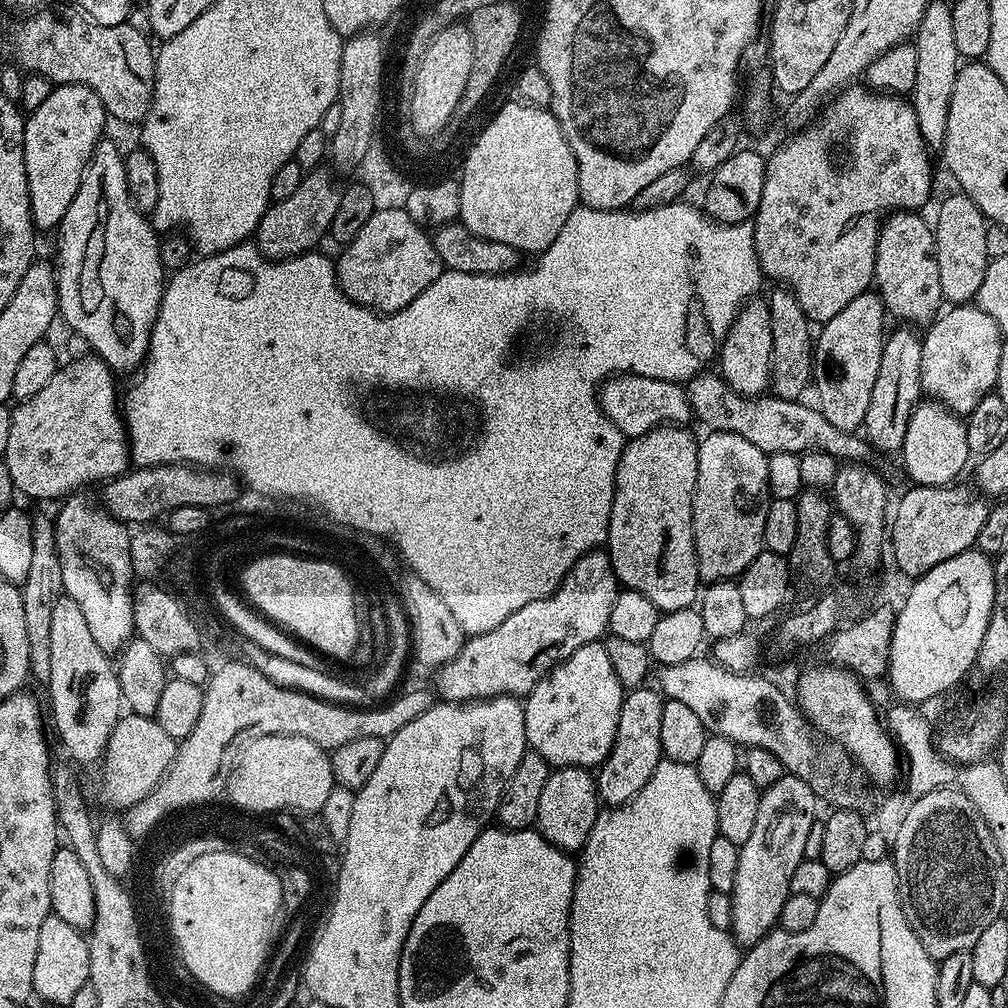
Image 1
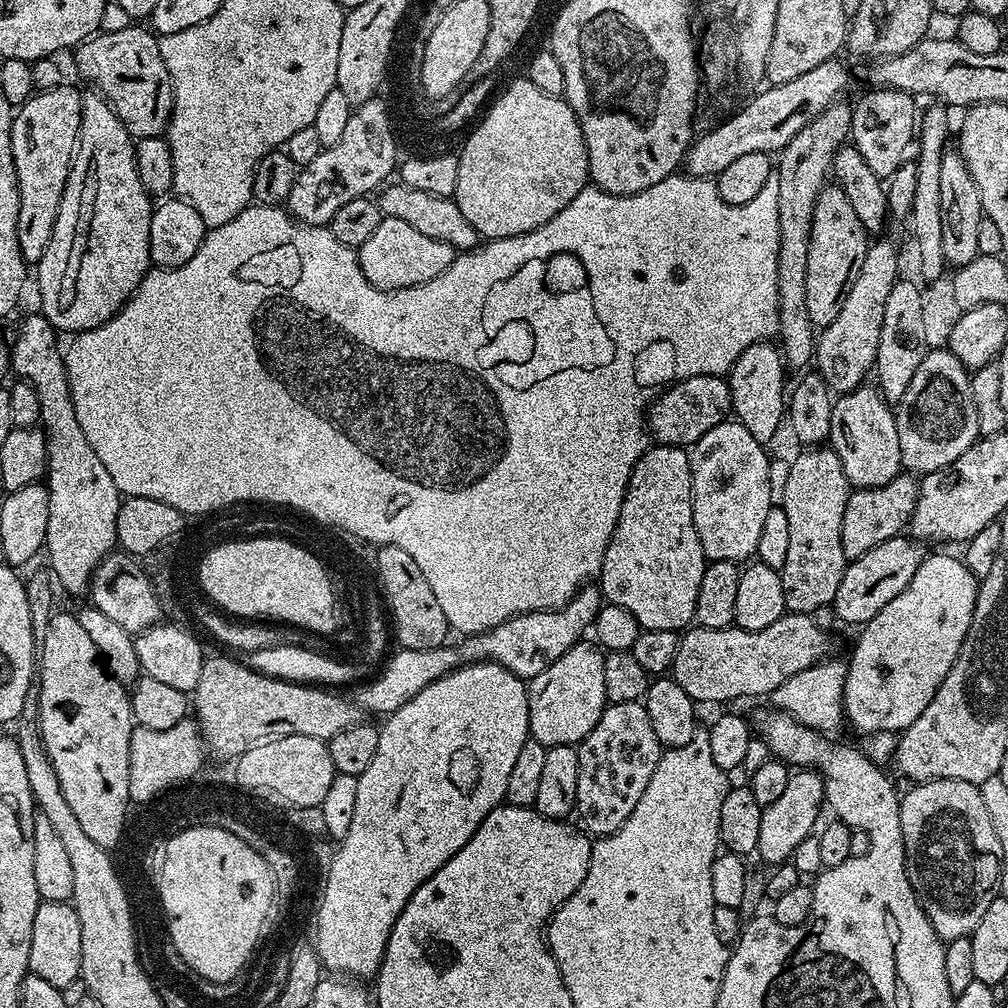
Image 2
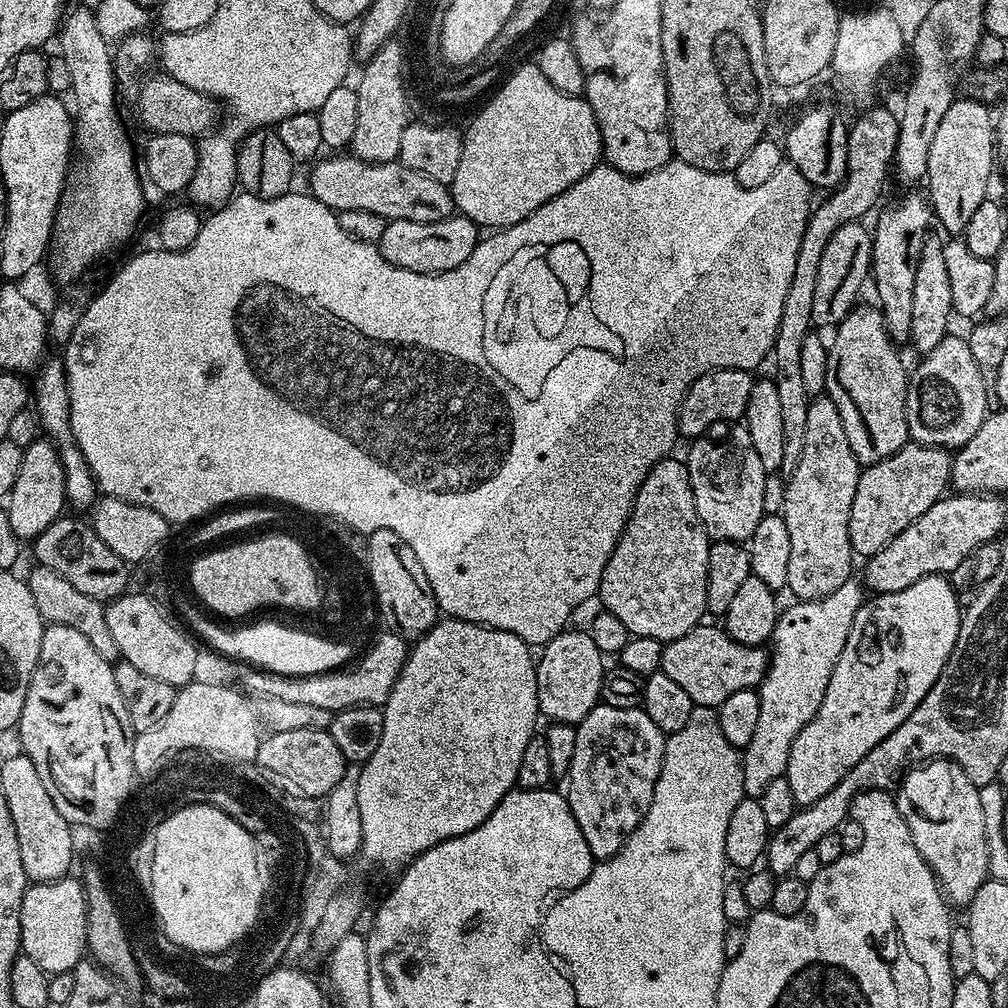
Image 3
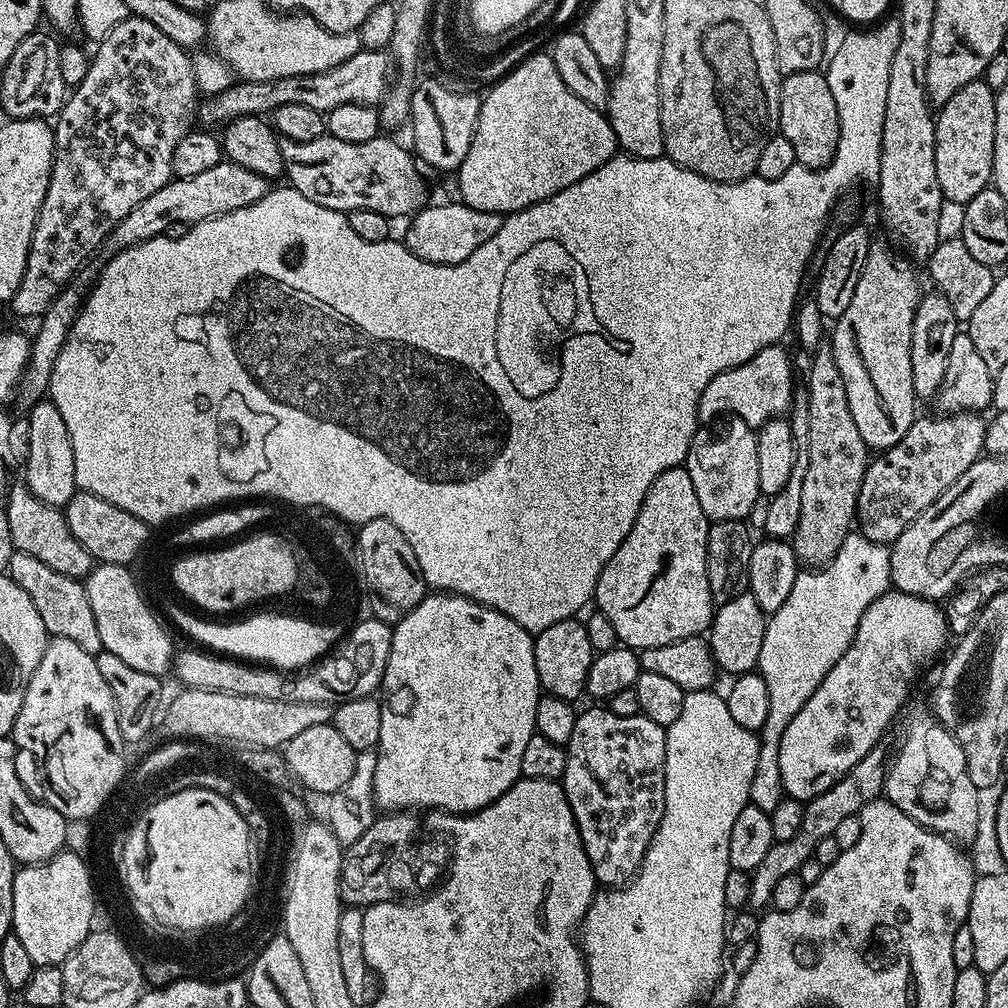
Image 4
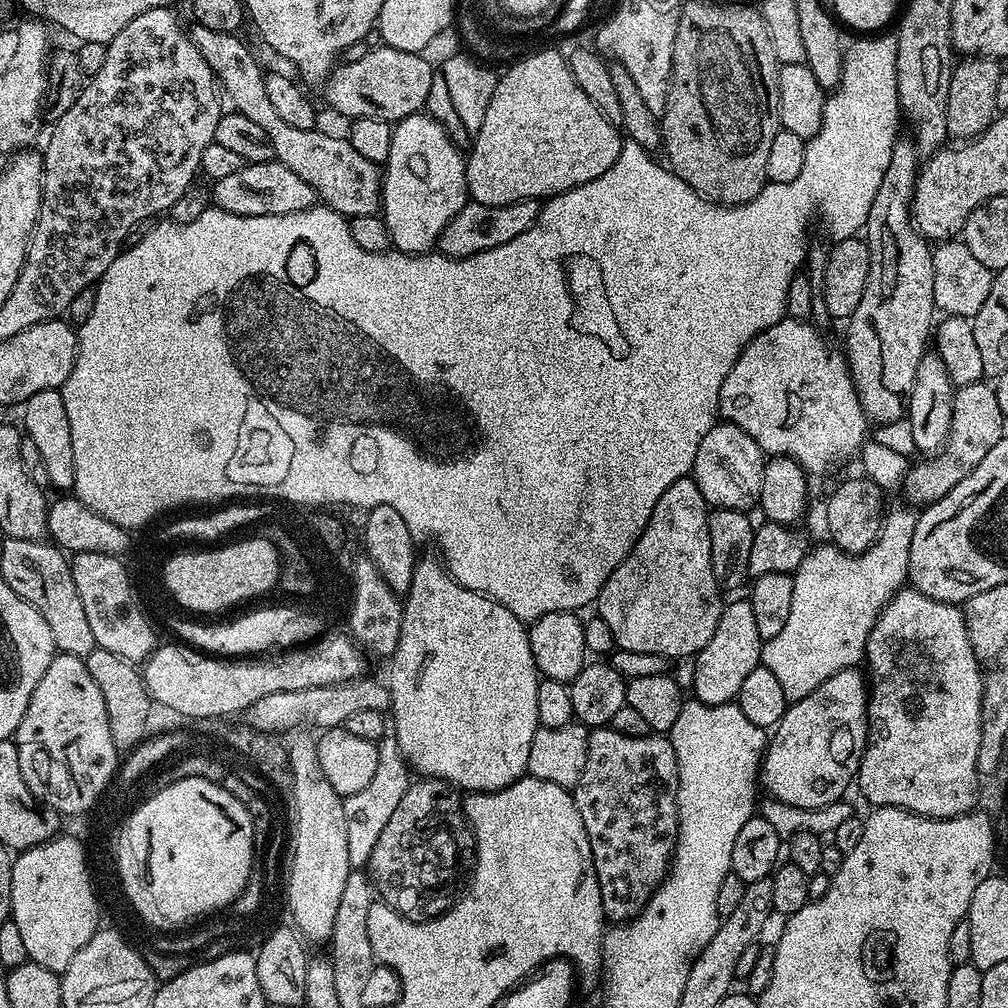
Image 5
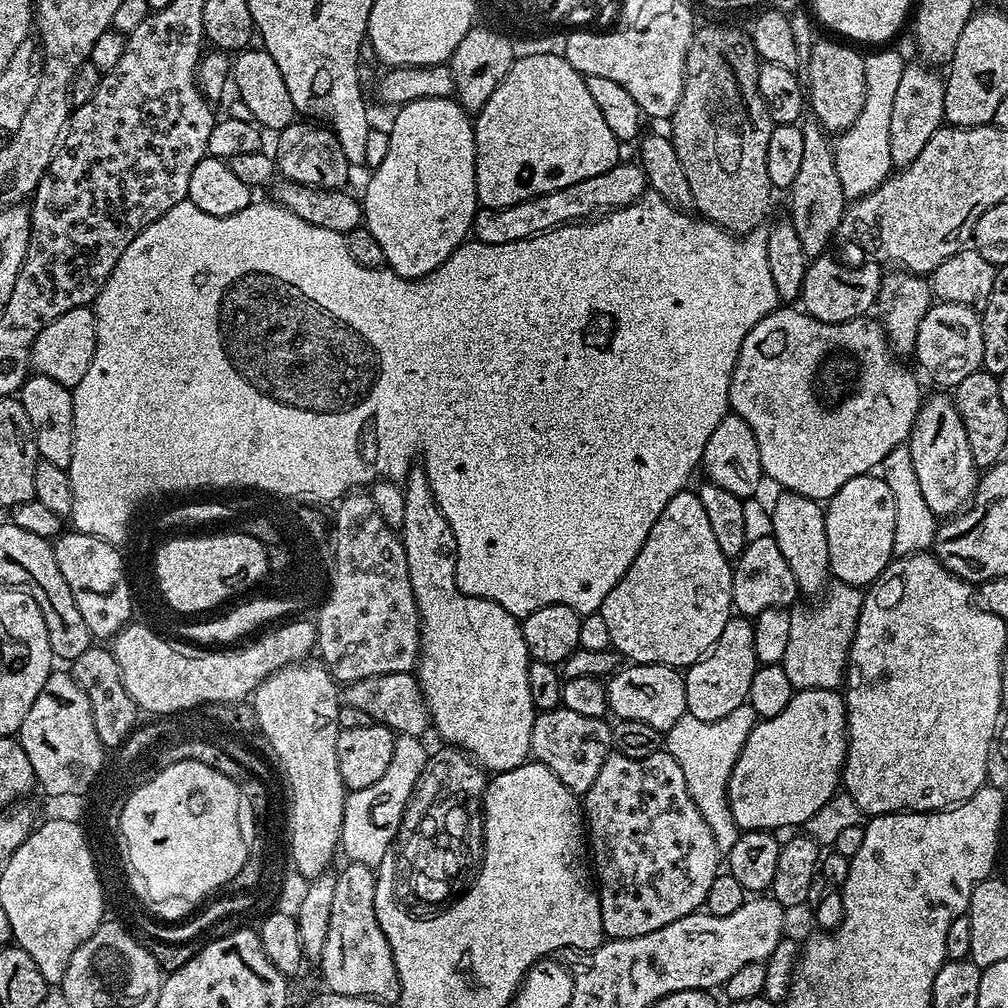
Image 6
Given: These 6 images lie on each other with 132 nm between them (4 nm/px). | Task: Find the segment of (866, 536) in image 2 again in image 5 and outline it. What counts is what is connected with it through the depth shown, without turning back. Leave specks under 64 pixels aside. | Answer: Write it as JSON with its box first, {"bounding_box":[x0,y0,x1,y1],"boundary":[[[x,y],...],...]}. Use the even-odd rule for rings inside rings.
{"bounding_box":[902,383,1006,506],"boundary":[[[991,383],[967,384],[956,388],[952,398],[948,443],[931,458],[921,459],[924,460],[921,464],[913,463],[904,475],[902,489],[913,500],[911,503],[927,506],[942,498],[954,486],[958,486],[958,482],[962,482],[962,478],[966,478],[966,474],[970,474],[970,470],[974,470],[974,466],[978,466],[978,462],[982,462],[982,458],[986,458],[986,454],[994,450],[1001,436],[1005,435],[1004,424],[1006,418],[1002,410],[998,410]]]}

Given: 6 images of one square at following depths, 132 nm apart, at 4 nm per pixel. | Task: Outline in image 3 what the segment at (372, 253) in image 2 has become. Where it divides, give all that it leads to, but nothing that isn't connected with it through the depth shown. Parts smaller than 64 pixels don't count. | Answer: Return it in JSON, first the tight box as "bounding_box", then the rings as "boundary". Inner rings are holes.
{"bounding_box":[378,214,481,272],"boundary":[[[453,214],[442,222],[389,220],[378,247],[380,253],[394,266],[415,272],[445,272],[454,270],[454,266],[462,266],[462,262],[474,254],[474,246],[481,239],[481,229],[473,220]]]}

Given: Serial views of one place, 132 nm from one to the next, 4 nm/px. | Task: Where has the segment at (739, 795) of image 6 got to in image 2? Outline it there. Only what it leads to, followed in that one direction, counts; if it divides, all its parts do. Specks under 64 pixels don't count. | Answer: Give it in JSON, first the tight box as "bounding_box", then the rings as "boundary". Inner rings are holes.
{"bounding_box":[758,555,977,866],"boundary":[[[925,555],[918,570],[914,570],[914,578],[910,578],[910,586],[906,586],[906,590],[898,594],[898,598],[882,606],[882,610],[878,610],[878,614],[859,629],[860,637],[852,648],[848,664],[846,660],[846,671],[842,676],[847,723],[852,723],[863,734],[900,734],[911,726],[914,718],[918,718],[918,714],[922,714],[922,710],[930,706],[930,698],[934,698],[938,686],[942,686],[942,678],[946,678],[950,666],[954,666],[958,658],[962,642],[970,630],[977,591],[976,576],[970,574],[963,559]],[[796,770],[791,773],[786,782],[786,790],[773,804],[763,805],[762,826],[758,826],[758,856],[768,863],[768,866],[779,866],[791,861],[794,850],[802,842],[802,838],[813,835],[817,831],[816,819],[820,816],[820,808],[825,807],[824,803],[824,779],[815,770]]]}

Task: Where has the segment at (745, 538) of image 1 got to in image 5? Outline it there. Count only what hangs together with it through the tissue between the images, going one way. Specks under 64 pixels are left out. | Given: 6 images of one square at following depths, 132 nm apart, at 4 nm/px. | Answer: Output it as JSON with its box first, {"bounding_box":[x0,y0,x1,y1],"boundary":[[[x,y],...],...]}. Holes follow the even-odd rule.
{"bounding_box":[690,422,766,512],"boundary":[[[718,422],[708,431],[706,438],[702,438],[702,446],[698,446],[698,458],[694,458],[694,466],[690,476],[696,481],[698,490],[702,490],[704,501],[709,506],[742,512],[759,505],[765,463],[766,454],[760,449],[753,436],[746,434],[736,424]]]}

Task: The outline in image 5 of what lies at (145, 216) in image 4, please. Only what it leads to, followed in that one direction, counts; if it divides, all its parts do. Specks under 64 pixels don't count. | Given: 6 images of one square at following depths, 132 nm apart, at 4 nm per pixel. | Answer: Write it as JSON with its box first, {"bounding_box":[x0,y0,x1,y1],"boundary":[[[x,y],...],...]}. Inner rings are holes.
{"bounding_box":[211,159,318,216],"boundary":[[[274,159],[261,164],[245,164],[234,174],[226,174],[226,178],[215,181],[211,185],[211,199],[215,207],[221,208],[223,212],[238,214],[239,216],[281,216],[282,214],[298,214],[307,208],[315,208],[318,197],[314,186],[298,178],[290,166],[281,164]]]}

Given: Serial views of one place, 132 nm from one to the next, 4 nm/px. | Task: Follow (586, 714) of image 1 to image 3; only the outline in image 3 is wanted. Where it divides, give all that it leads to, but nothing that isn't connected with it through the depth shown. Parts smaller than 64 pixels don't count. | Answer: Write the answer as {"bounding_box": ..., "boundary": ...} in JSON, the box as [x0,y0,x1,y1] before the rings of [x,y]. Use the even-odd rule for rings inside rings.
{"bounding_box":[536,630,606,724],"boundary":[[[565,630],[556,635],[548,644],[543,645],[536,660],[536,681],[538,682],[538,706],[540,716],[557,724],[580,723],[590,710],[601,703],[600,687],[606,671],[605,657],[594,646],[587,630],[571,632]]]}

